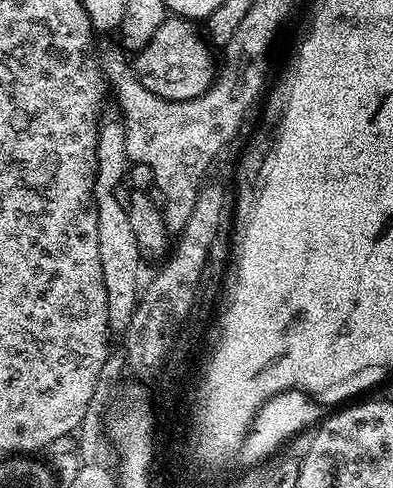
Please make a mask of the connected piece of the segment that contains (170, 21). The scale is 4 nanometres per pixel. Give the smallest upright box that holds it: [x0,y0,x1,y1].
[134,17,214,101]

